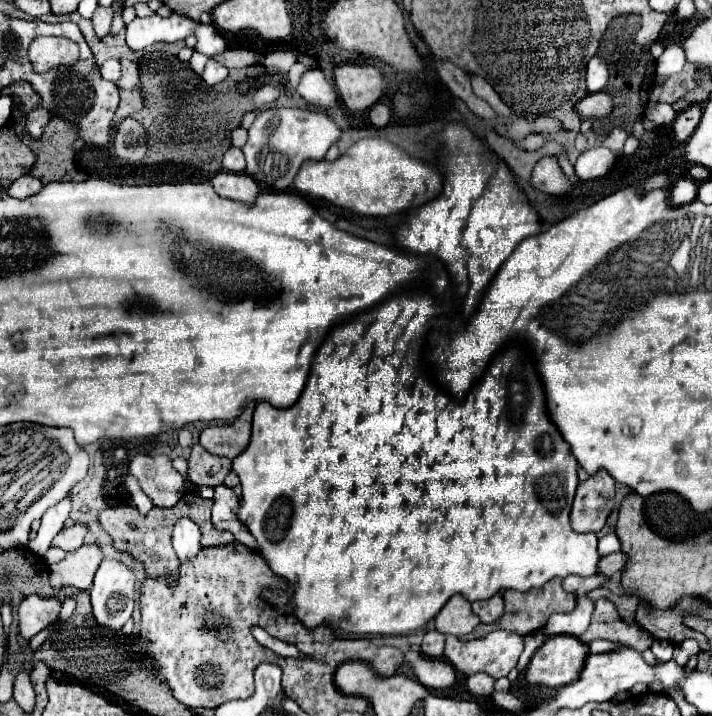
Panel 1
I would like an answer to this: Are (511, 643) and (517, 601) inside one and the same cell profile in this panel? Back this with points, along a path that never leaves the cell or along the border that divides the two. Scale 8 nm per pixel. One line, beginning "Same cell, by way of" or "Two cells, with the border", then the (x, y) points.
Two cells, with the border (460, 637), (462, 641), (469, 641), (470, 639), (480, 638), (482, 635), (487, 635), (489, 632), (500, 629), (516, 632), (519, 636), (524, 637)

